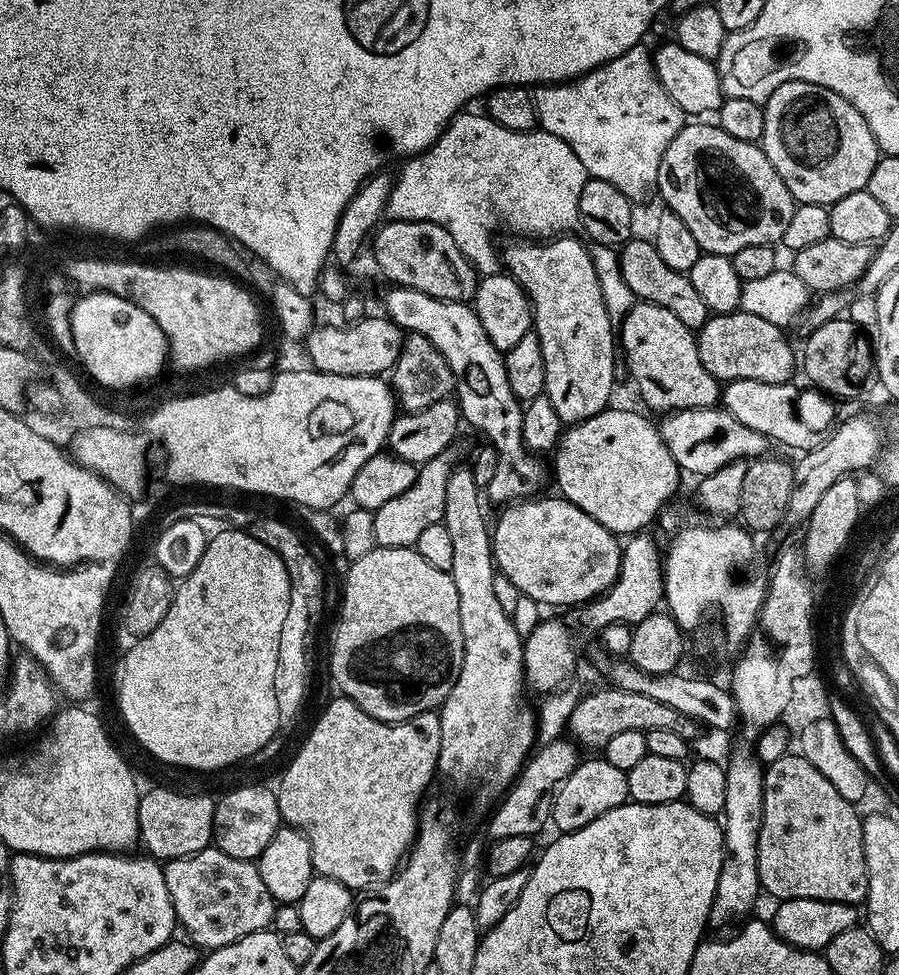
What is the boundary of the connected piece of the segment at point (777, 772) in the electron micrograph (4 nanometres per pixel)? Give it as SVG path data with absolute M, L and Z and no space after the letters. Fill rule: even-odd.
M789 754L764 770L764 809L762 830L758 834L758 874L765 893L777 901L790 898L818 898L826 902L863 905L868 899L868 871L862 846L864 821L857 805L852 804L806 758Z

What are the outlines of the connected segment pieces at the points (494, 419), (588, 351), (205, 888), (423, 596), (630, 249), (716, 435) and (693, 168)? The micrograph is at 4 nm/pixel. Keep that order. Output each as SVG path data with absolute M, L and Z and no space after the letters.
M389 287L384 296L384 308L388 319L404 329L405 333L426 338L446 358L454 377L454 396L458 401L460 415L465 425L469 424L476 432L481 432L487 443L494 446L498 454L498 470L494 470L494 478L490 478L486 489L486 496L499 506L507 506L521 498L532 498L544 484L544 464L539 455L528 451L522 438L522 418L524 417L524 404L510 390L510 378L506 378L506 366L503 355L490 342L482 322L478 318L475 307L468 302L450 302L442 298L430 298L430 294L422 294L422 290Z
M560 234L555 238L545 239L543 242L520 242L524 244L512 244L505 252L504 249L502 252L503 267L524 287L524 292L532 302L532 323L538 342L542 342L542 362L546 362L544 395L550 398L550 406L554 406L554 410L558 410L558 418L561 425L564 426L581 424L584 420L594 418L609 407L611 400L608 399L611 398L612 387L616 384L616 360L618 364L618 336L614 331L614 322L606 310L606 302L602 298L602 286L598 282L598 274L592 261L589 245L583 239L575 240L574 237L575 235L572 234Z
M209 846L193 856L167 861L163 870L179 927L188 931L187 939L197 949L230 946L230 942L272 928L278 901L266 890L266 882L262 882L262 874L258 874L253 861L230 858L222 849Z
M374 547L370 554L362 554L362 558L351 561L347 565L348 577L344 580L344 605L340 608L340 621L336 624L336 633L332 636L332 676L341 688L343 695L353 700L370 718L381 720L387 724L397 724L403 720L414 718L423 712L439 709L444 699L450 694L458 674L462 670L464 643L462 642L462 618L458 618L458 590L454 590L451 572L438 570L438 566L430 566L422 554L411 548Z
M633 238L619 249L618 255L622 278L626 278L626 286L630 286L637 301L666 306L670 314L676 315L687 328L693 330L698 330L706 323L710 311L698 291L694 290L690 276L678 270L670 270L670 266L662 262L662 257L658 254L655 243L651 239Z
M723 407L687 408L681 412L669 412L659 421L660 437L666 442L676 465L685 473L693 472L696 478L722 470L731 460L759 458L769 451L768 437L742 426L738 418L724 411Z
M688 122L684 129L666 146L666 154L662 154L662 166L656 179L658 196L665 200L667 211L678 214L682 222L686 222L690 234L698 242L701 253L712 253L731 258L745 246L759 244L775 245L783 241L786 225L790 222L790 214L794 214L797 201L792 199L790 190L782 178L778 178L778 170L770 166L770 158L766 158L763 147L759 143L742 142L742 138L734 138L720 128L719 123Z

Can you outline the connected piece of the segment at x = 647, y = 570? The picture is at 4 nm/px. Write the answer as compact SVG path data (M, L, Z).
M632 534L623 541L620 554L620 576L603 596L588 601L579 609L584 628L603 630L608 624L635 626L661 607L664 599L664 561L662 548L648 534Z

